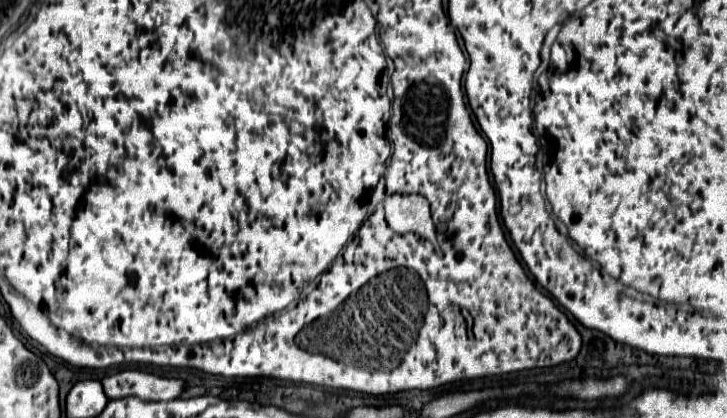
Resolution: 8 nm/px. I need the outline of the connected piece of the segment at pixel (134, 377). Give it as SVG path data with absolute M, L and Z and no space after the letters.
M122 370L102 380L104 394L110 400L138 396L142 400L174 400L180 396L184 382L176 378L160 378L144 370Z

